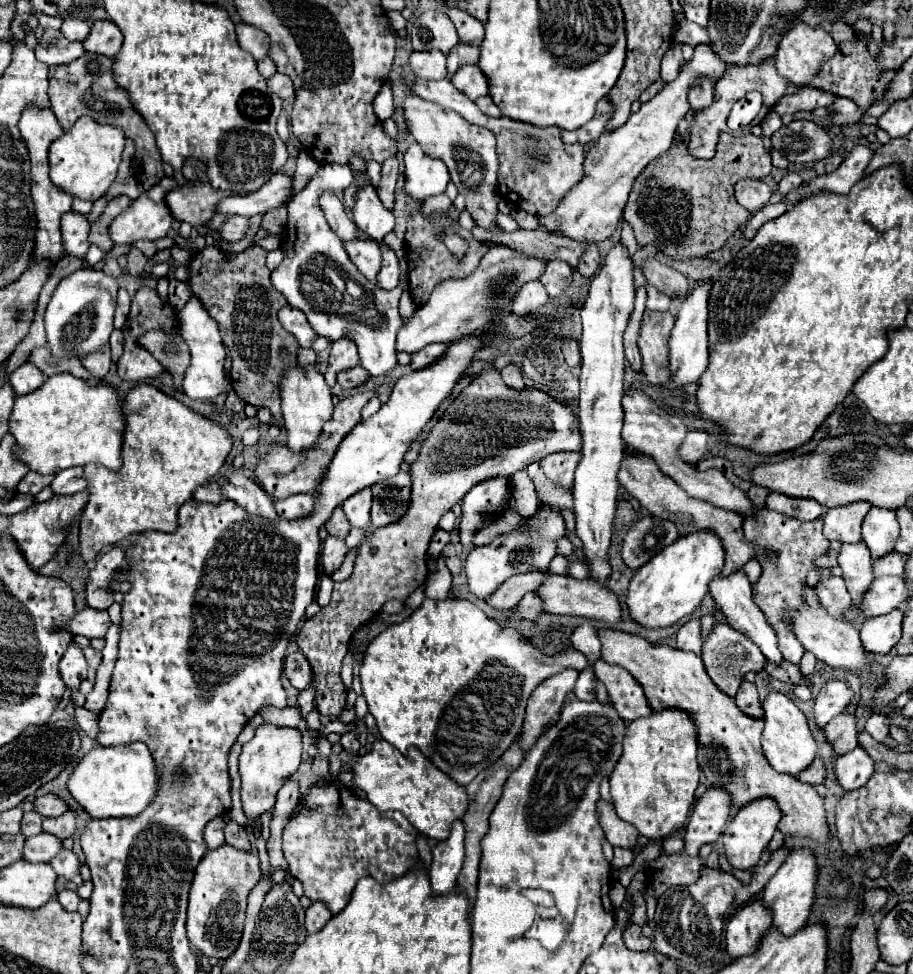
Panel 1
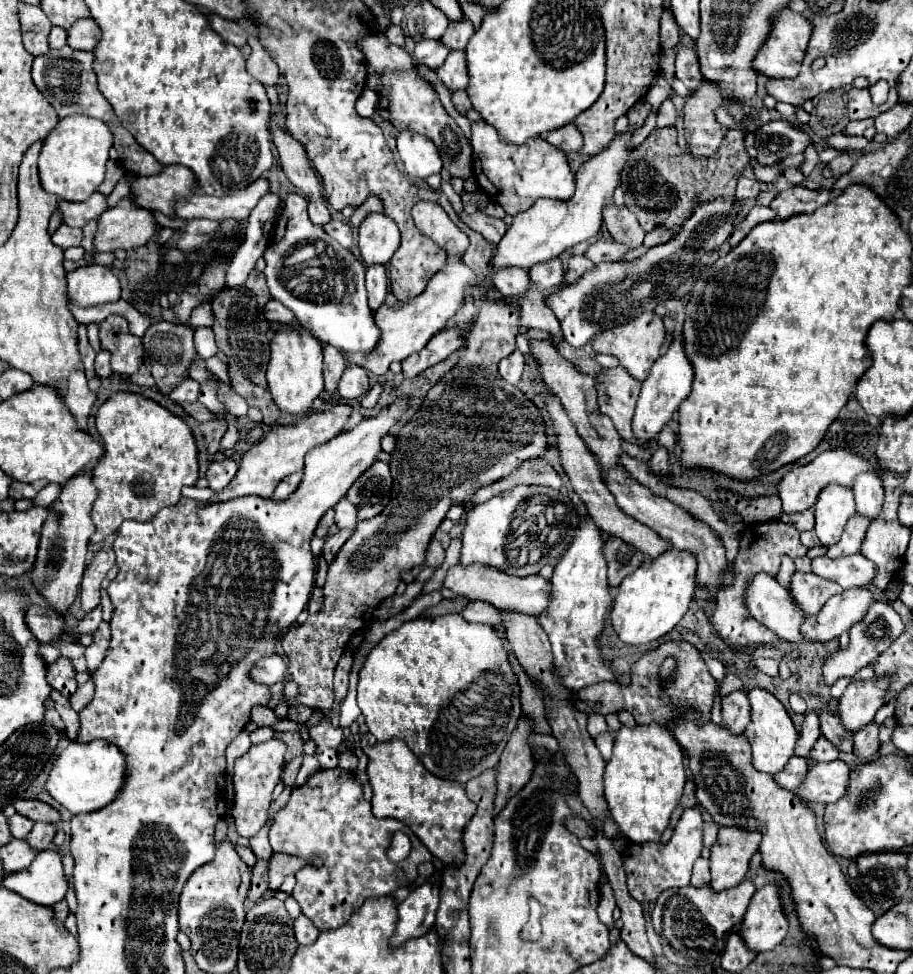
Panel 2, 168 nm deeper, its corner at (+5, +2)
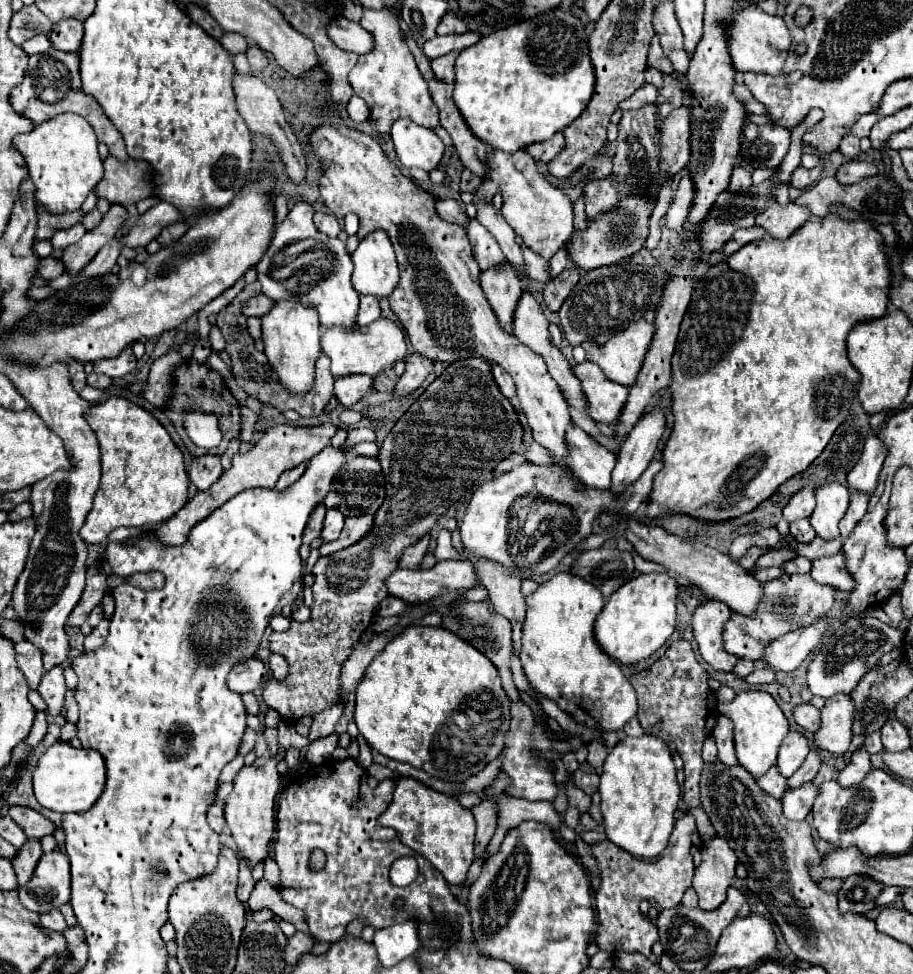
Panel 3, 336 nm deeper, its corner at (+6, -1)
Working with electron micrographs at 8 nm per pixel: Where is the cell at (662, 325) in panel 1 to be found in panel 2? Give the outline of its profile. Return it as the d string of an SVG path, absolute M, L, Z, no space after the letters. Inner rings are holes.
M647 312L647 314L641 314L639 318L623 324L623 326L615 326L603 334L599 334L593 342L591 342L591 348L599 354L611 354L619 360L619 366L623 366L635 380L645 380L653 362L661 356L661 348L665 344L665 338L667 338L667 332L665 332L665 326L663 326L663 318L657 316L655 312Z

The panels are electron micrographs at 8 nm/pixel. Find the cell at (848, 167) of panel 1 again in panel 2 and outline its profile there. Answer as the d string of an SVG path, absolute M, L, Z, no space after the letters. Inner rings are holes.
M825 178L821 184L823 190L809 190L803 186L795 186L791 190L779 192L769 206L771 210L777 212L779 220L787 220L797 214L811 214L833 198L831 188L835 184L835 178Z

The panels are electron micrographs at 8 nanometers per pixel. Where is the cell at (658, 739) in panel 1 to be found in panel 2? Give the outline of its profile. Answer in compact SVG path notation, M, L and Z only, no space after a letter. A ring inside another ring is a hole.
M647 724L647 726L635 726L635 728L623 726L615 736L613 756L605 768L605 800L609 806L609 814L617 822L619 830L631 842L635 844L659 842L663 830L669 826L671 812L679 804L685 780L687 778L685 778L685 768L683 768L683 750L667 728L659 724Z

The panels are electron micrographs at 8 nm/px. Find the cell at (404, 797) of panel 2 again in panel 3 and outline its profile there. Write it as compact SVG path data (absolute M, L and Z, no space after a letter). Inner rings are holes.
M412 777L394 779L394 795L388 809L378 817L378 823L398 831L400 841L424 855L450 885L460 885L466 879L468 867L474 861L474 817L458 805L458 799L426 787Z

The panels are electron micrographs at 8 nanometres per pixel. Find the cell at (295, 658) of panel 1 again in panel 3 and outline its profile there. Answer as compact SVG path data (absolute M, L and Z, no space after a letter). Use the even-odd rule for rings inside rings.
M252 657L246 663L238 663L230 671L226 683L236 693L248 693L248 691L256 691L256 687L260 687L268 679L270 679L268 667L260 659Z

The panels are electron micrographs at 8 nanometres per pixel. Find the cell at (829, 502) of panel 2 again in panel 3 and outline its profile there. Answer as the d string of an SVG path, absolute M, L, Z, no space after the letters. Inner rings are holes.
M828 483L816 489L816 509L810 515L810 525L822 539L840 535L838 523L850 505L850 491L842 483Z

